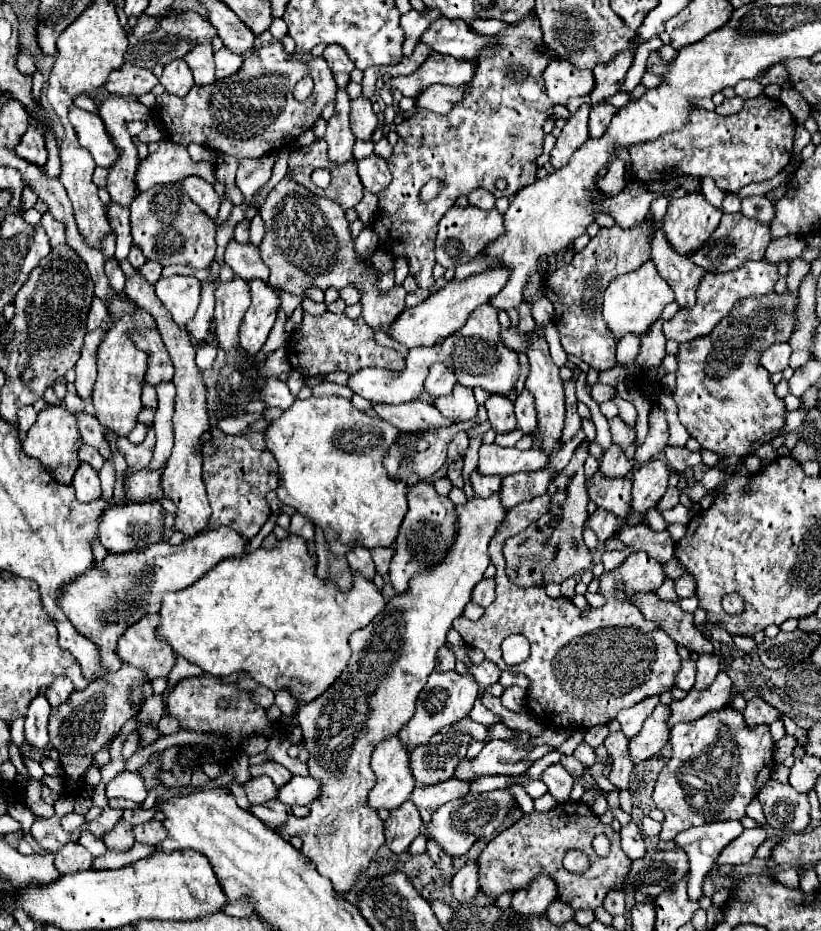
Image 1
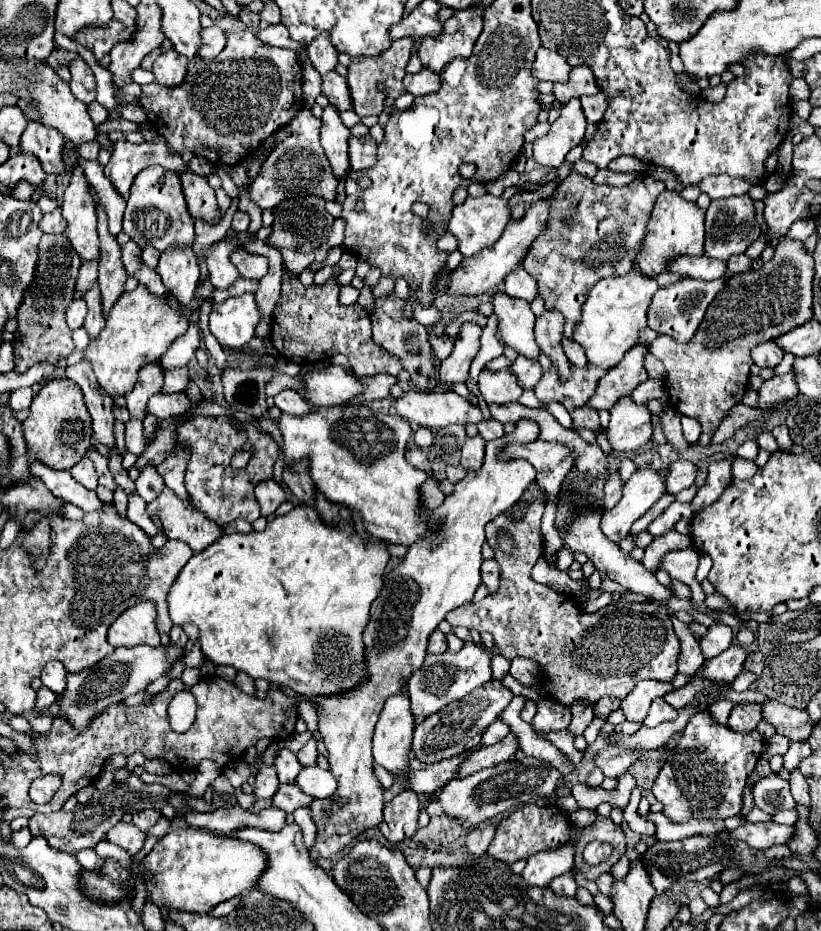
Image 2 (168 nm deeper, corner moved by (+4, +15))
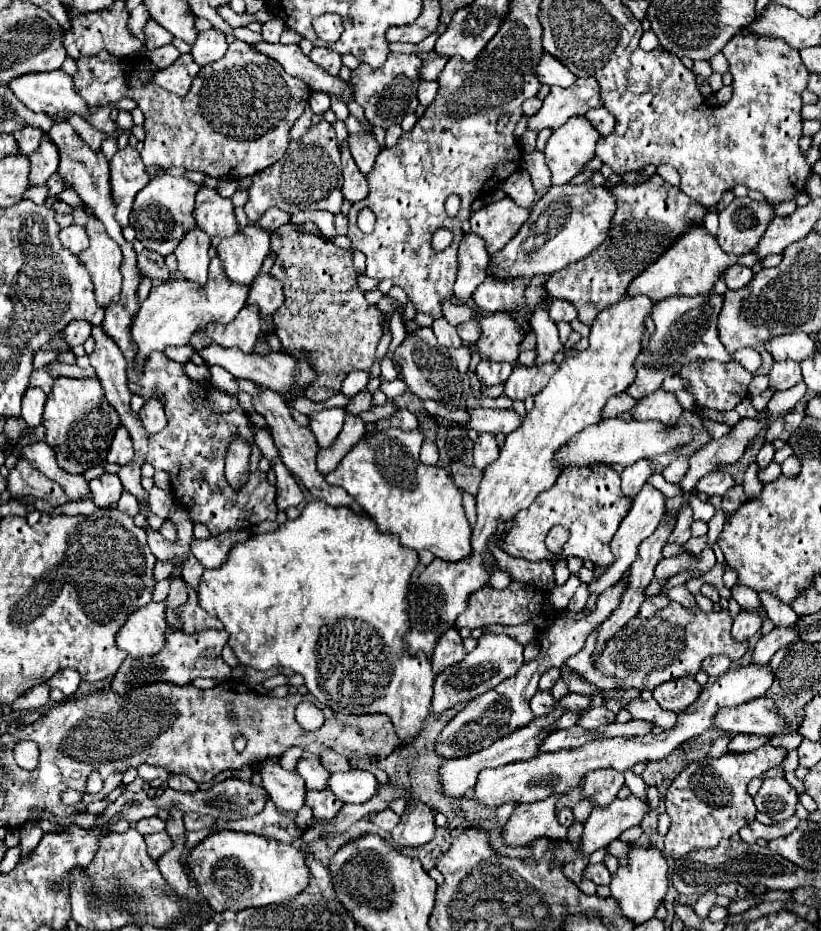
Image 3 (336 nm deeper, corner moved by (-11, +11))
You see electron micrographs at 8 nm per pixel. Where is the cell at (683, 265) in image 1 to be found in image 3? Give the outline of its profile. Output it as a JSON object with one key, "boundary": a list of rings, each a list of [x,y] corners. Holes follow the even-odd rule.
{"boundary":[[[733,264],[731,268],[727,268],[727,272],[723,276],[725,276],[729,290],[739,290],[753,280],[751,268],[745,268],[745,266],[739,266],[739,264]]]}

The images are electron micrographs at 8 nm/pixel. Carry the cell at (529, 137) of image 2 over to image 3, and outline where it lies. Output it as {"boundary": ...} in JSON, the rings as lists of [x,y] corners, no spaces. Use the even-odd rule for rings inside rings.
{"boundary":[[[538,150],[523,156],[521,167],[529,172],[535,192],[547,192],[551,184],[551,172],[545,163],[544,153]]]}

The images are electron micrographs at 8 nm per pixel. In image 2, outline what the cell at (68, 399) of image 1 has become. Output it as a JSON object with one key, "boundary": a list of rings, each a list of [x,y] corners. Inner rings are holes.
{"boundary":[[[135,492],[128,498],[128,508],[126,517],[140,526],[150,537],[160,534],[163,530],[158,529],[147,514],[146,501]]]}

